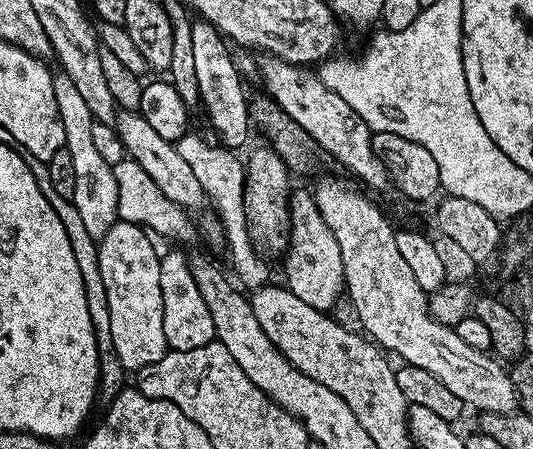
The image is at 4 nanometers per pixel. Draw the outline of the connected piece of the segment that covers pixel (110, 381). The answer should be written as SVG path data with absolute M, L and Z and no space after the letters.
M27 156L29 170L33 170L33 178L37 178L37 186L41 186L41 194L49 198L49 206L57 210L57 218L65 226L65 234L69 234L69 246L73 246L73 255L77 258L77 267L81 269L81 282L85 282L85 303L89 305L89 318L93 322L93 330L97 338L97 350L99 351L99 390L98 399L103 402L110 402L125 387L125 369L121 366L121 358L117 358L117 350L113 346L113 334L109 330L109 302L105 294L105 278L101 278L99 269L99 245L85 230L81 223L81 214L77 214L77 206L74 200L61 198L57 190L53 190L53 182L49 182L49 170L47 161L38 160Z

